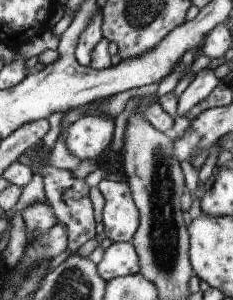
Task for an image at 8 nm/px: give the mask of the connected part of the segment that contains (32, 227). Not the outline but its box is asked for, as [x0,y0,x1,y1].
[22,202,60,252]

